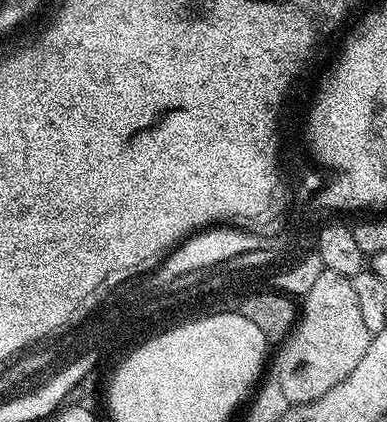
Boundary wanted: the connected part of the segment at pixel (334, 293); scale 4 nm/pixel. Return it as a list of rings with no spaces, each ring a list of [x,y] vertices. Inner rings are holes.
[[[325,269],[318,279],[312,284],[299,305],[299,316],[289,336],[280,343],[277,350],[277,358],[273,361],[273,369],[277,372],[275,384],[281,388],[281,394],[294,405],[307,404],[309,401],[317,401],[321,394],[330,386],[343,383],[355,367],[367,355],[367,347],[371,340],[371,334],[363,323],[363,315],[359,312],[359,303],[355,300],[355,287],[352,280],[335,271]]]

